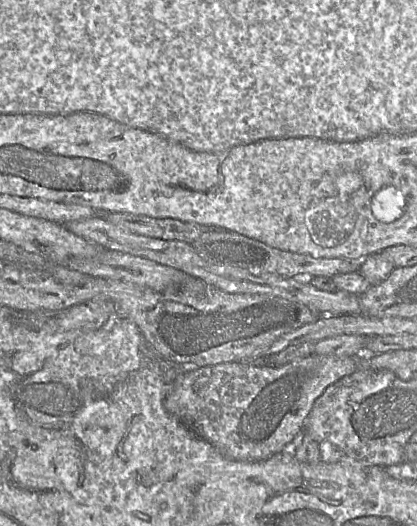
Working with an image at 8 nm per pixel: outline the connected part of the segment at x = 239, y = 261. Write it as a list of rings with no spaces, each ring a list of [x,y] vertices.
[[[225,229],[210,230],[193,241],[191,245],[200,256],[211,263],[237,267],[255,276],[275,275],[292,278],[300,273],[309,273],[313,277],[332,278],[338,274],[357,272],[360,265],[360,261],[346,258],[315,258],[308,254],[273,248],[256,239]]]

